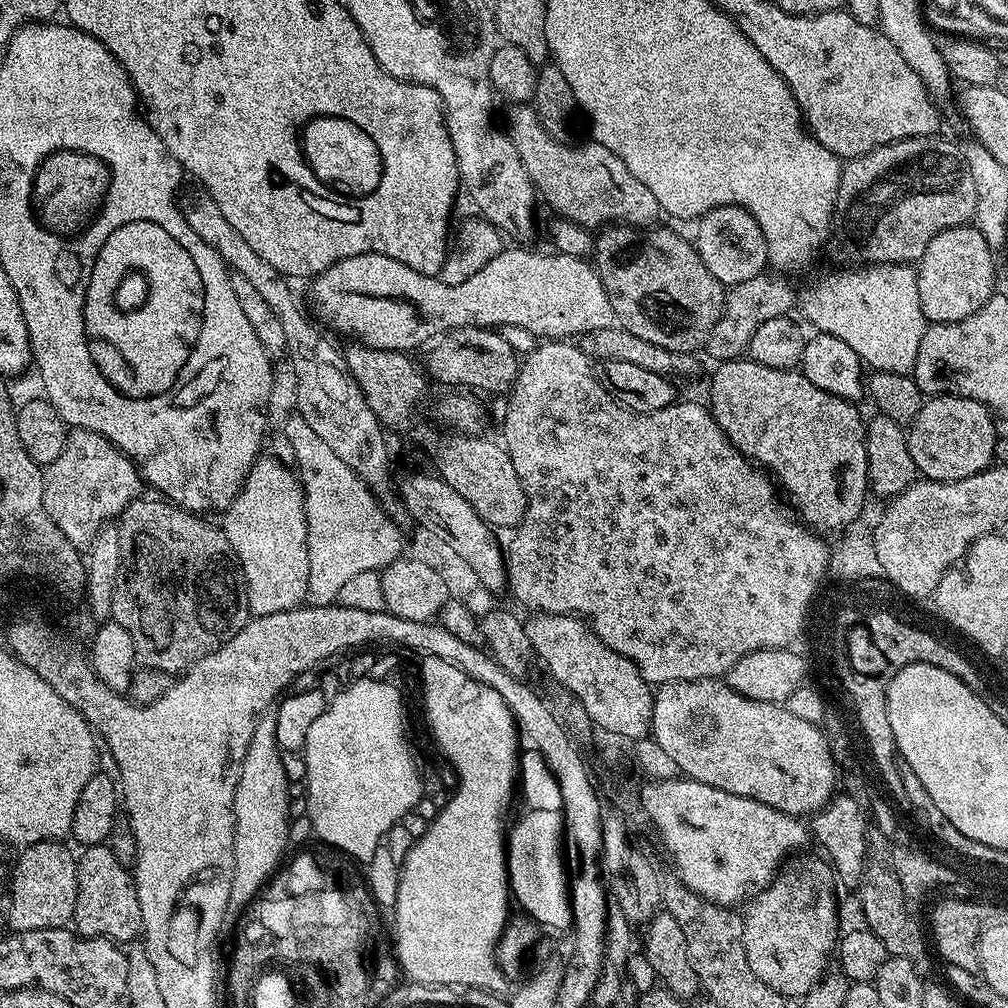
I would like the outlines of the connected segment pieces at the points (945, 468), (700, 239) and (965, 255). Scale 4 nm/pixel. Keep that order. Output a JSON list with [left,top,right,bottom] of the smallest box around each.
[[906,396,998,480],[694,206,769,286],[915,223,997,324]]

